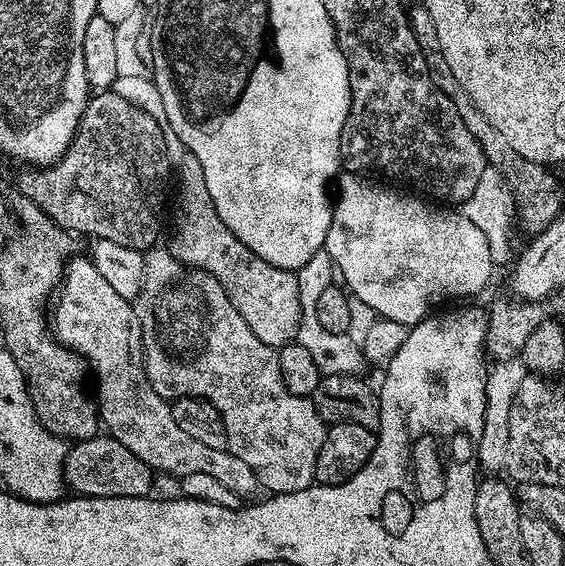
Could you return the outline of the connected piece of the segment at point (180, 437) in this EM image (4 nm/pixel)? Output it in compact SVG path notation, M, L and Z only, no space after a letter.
M75 256L66 263L65 273L57 287L54 302L53 333L59 339L59 343L75 349L87 363L93 375L94 385L95 382L99 385L99 394L97 390L99 417L110 437L125 444L125 448L129 448L129 452L133 452L137 460L145 460L145 464L150 466L152 471L159 473L160 470L163 474L175 474L174 476L182 476L189 472L206 472L207 475L213 476L213 480L217 480L217 484L225 484L225 488L237 492L243 500L250 499L247 497L254 490L260 489L253 468L249 468L249 464L245 464L241 456L233 456L228 449L209 448L208 445L201 444L196 437L189 436L173 420L172 403L166 398L157 396L157 392L153 392L147 379L143 367L143 337L134 305L128 299L117 296L117 291L101 277L101 272L97 272L90 257Z

